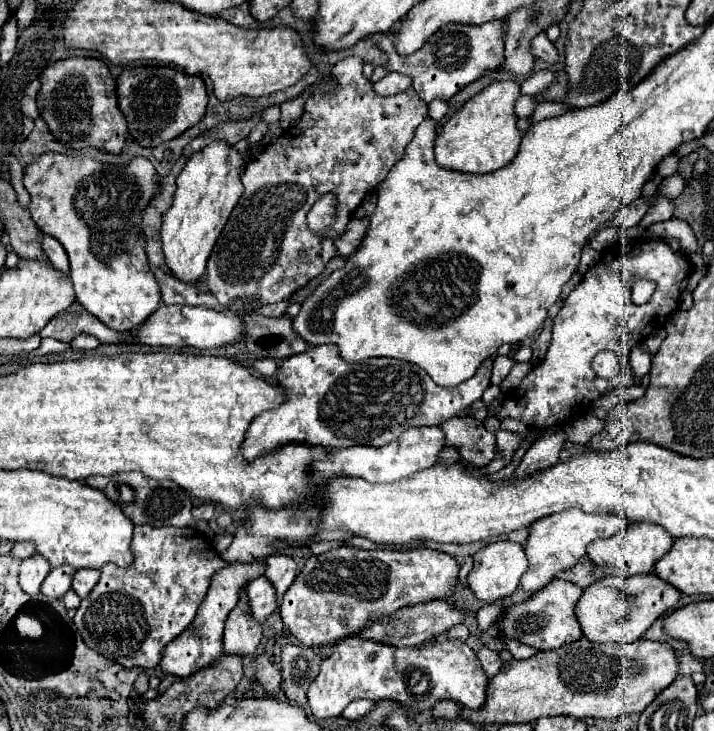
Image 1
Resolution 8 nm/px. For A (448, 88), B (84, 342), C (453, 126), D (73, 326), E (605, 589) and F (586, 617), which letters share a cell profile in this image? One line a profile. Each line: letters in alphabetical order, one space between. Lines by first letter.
A
B
C
D
E F

